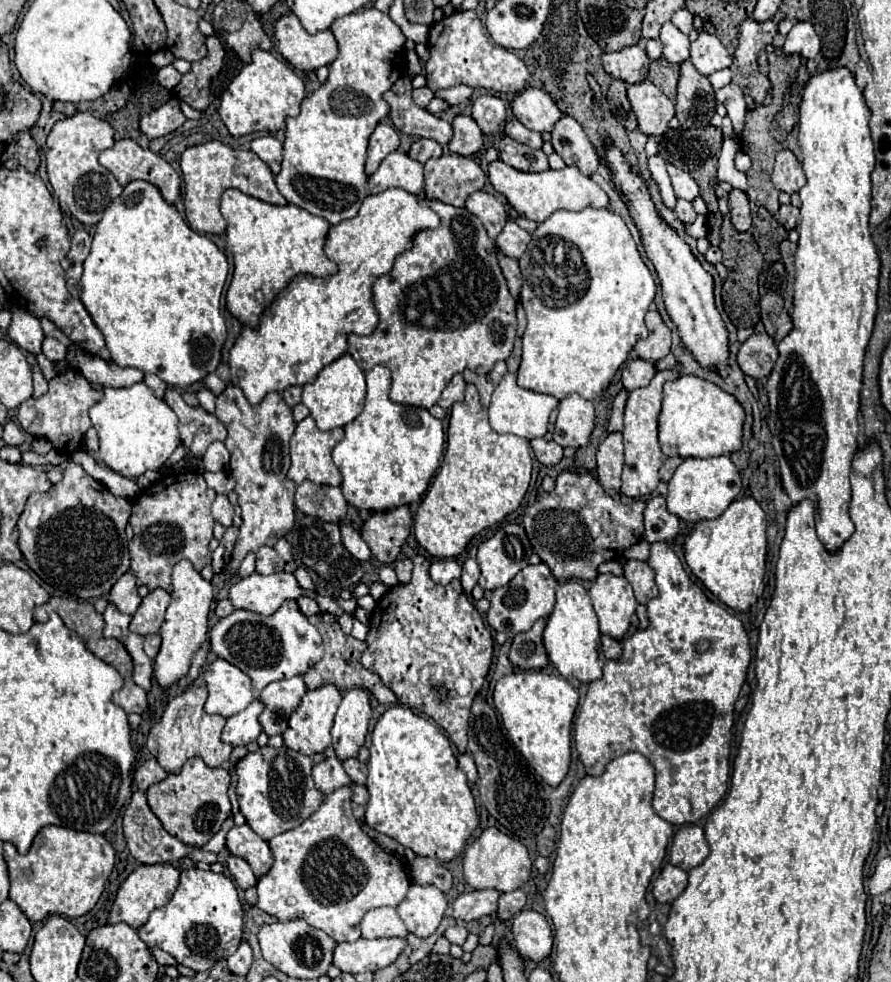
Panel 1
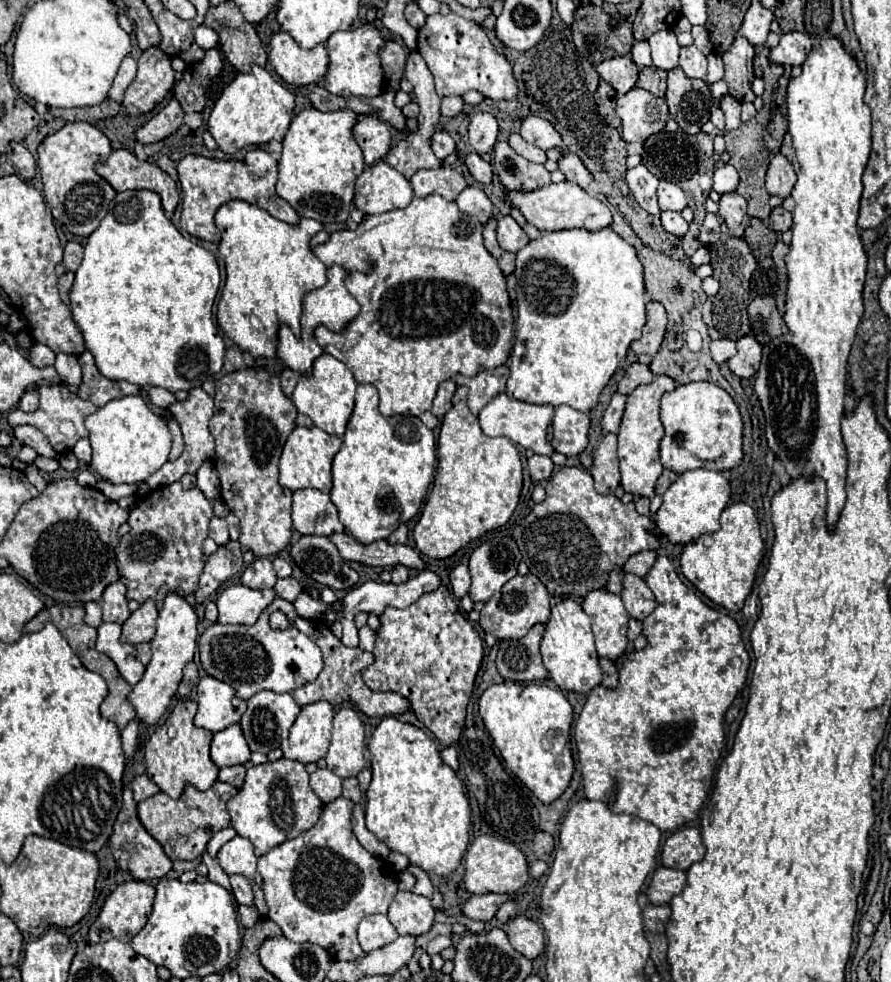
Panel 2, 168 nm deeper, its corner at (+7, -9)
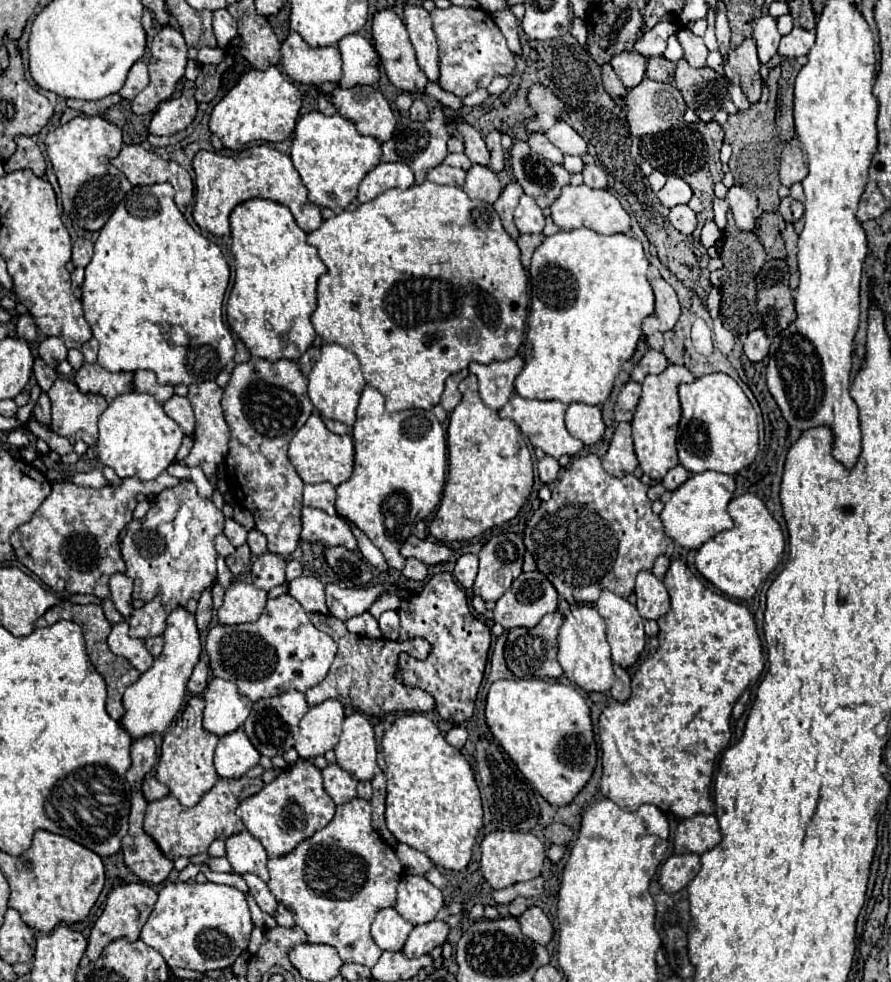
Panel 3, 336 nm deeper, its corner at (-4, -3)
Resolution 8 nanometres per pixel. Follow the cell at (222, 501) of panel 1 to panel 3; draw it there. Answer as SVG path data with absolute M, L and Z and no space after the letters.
M228 518L226 520L226 526L224 526L224 534L226 534L226 538L232 542L232 546L242 546L244 542L246 542L246 528L244 526L240 526L236 520L232 520L232 518Z

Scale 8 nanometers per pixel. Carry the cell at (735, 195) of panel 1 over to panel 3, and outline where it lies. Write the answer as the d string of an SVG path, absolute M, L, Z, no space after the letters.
M734 184L734 186L728 190L726 200L728 200L730 210L732 210L732 214L734 214L736 226L738 226L740 230L754 230L756 216L758 216L758 200L754 198L754 194L748 192L746 188Z

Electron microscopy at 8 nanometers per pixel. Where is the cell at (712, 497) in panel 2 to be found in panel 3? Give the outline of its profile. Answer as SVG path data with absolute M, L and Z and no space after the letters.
M700 472L692 474L682 486L672 492L672 498L664 504L660 518L664 522L664 532L686 550L698 550L706 540L732 526L732 518L726 512L728 502L736 490L736 482L730 474L720 472Z

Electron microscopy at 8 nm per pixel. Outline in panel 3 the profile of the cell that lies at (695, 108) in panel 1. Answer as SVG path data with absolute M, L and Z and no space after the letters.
M686 60L676 64L674 86L682 92L686 106L702 122L710 122L728 98L726 80L712 68L692 68Z

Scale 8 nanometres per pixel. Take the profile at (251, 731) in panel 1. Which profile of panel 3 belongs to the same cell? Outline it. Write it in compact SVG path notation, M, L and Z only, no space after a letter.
M234 730L234 734L226 734L220 738L214 754L214 766L218 776L222 778L242 778L250 768L254 768L260 760L258 750L252 746L252 742L246 738L244 730Z

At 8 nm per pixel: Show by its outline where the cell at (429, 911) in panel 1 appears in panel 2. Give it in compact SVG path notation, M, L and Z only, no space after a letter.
M397 892L387 910L387 918L401 936L419 936L425 934L435 922L435 910L431 900L425 896L415 892Z

